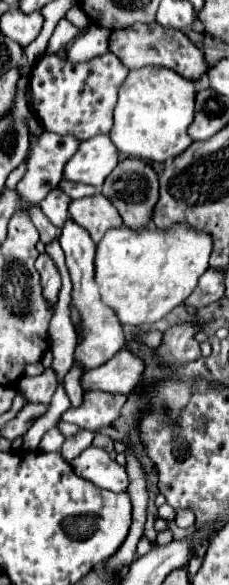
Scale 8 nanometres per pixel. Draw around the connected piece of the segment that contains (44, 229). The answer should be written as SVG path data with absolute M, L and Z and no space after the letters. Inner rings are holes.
M33 208L33 224L37 226L37 230L39 230L39 234L41 234L41 242L43 242L45 246L51 244L51 242L55 242L55 240L59 240L61 230L55 228L55 226L43 216L41 208Z

